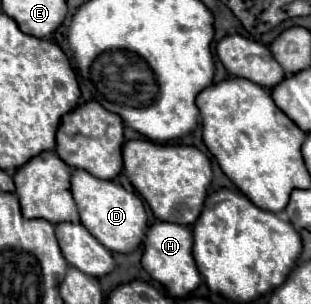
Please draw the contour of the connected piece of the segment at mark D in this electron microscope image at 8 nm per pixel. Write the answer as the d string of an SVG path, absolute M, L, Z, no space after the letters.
M86 170L72 172L72 194L78 204L80 222L106 246L110 252L134 252L146 232L146 210L142 200L134 192L126 192L120 184L112 180L100 180Z

